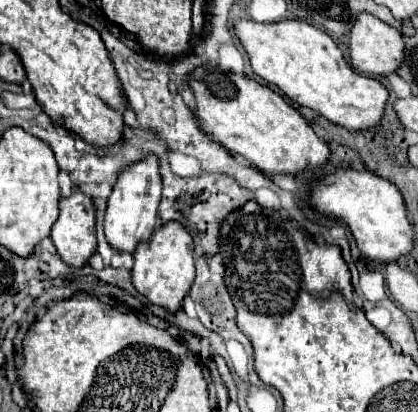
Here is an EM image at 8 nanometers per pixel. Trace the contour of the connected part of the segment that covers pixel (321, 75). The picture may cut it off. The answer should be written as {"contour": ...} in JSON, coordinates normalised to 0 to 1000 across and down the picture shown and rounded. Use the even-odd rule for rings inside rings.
{"contour":[[[577,46],[562,56],[562,80],[596,133],[605,172],[639,201],[663,206],[696,245],[768,274],[778,289],[787,289],[835,318],[892,318],[911,303],[916,265],[931,245],[926,211],[902,192],[849,182],[849,167],[821,143],[811,114],[801,109],[801,100],[787,85],[773,80],[773,70],[758,70],[725,51],[672,51],[672,56],[634,61],[634,56]]]}

